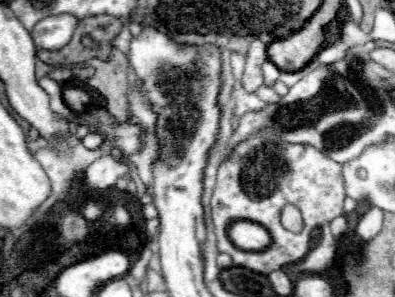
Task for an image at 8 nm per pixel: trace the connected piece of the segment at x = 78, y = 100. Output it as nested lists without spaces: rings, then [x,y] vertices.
[[[64,88],[64,102],[74,110],[74,112],[84,112],[90,106],[90,94],[82,88]]]

